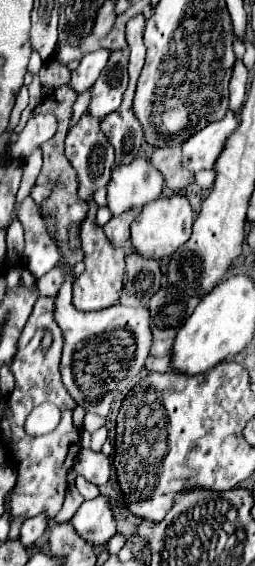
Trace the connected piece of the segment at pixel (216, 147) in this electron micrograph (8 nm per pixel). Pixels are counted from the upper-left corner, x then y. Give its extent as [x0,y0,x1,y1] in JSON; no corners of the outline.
[183,111,237,173]

